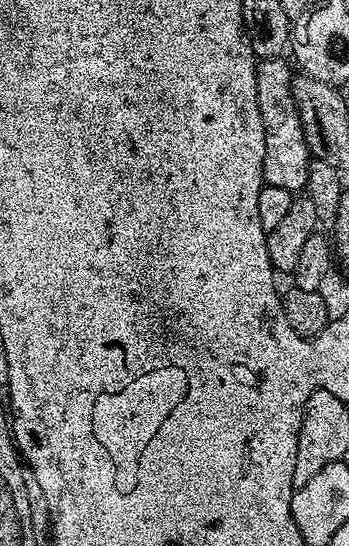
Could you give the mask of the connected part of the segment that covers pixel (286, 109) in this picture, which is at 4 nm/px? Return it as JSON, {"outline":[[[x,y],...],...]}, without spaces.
{"outline":[[[283,56],[265,58],[255,67],[257,108],[261,112],[261,128],[265,128],[263,181],[273,188],[285,188],[292,192],[299,192],[307,185],[309,164],[313,159],[305,144],[305,132],[291,95],[293,66],[290,61],[287,63],[285,59],[286,57]]]}

